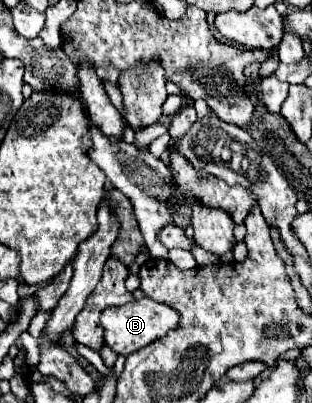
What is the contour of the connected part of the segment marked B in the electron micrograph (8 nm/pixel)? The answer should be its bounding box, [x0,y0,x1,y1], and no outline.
[101,297,179,357]

